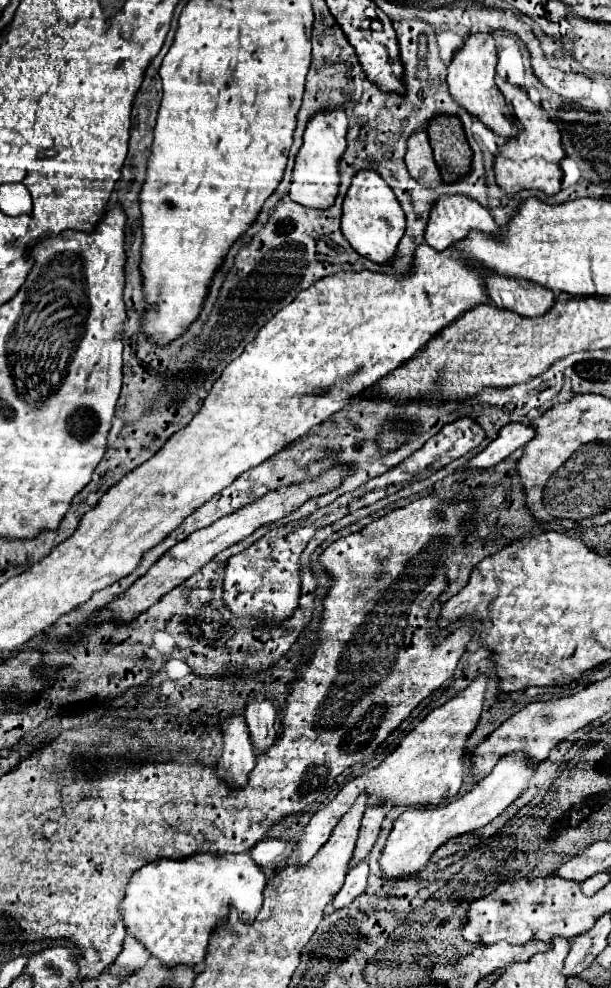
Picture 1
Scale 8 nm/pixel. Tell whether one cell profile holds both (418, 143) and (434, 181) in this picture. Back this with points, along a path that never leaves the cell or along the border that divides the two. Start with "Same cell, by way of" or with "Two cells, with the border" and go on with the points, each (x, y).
Same cell, by way of (424, 162)

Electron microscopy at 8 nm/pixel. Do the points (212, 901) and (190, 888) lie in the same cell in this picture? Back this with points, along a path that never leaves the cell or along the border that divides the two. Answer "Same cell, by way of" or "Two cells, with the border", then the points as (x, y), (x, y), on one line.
Same cell, by way of (200, 893)

